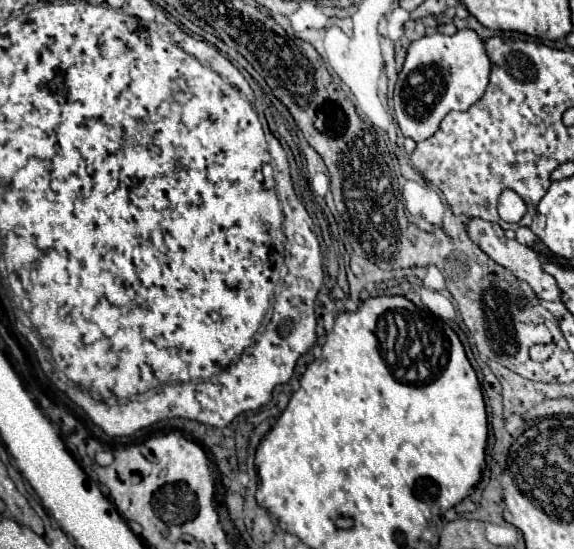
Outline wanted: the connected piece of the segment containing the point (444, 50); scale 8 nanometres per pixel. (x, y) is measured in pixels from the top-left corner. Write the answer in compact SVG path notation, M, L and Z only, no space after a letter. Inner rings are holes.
M459 30L455 36L433 32L423 36L423 40L415 40L415 44L409 44L393 98L395 118L403 136L413 138L415 142L433 136L439 130L441 120L451 110L467 110L485 94L489 72L491 62L485 54L483 40L473 30ZM427 92L435 94L429 104L423 100Z

